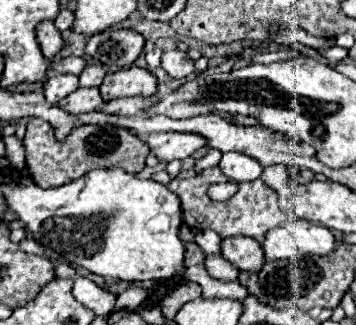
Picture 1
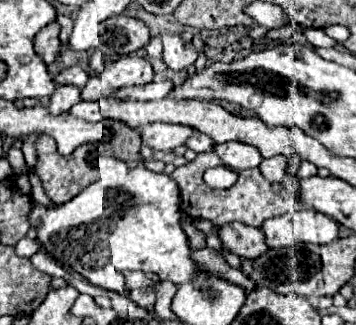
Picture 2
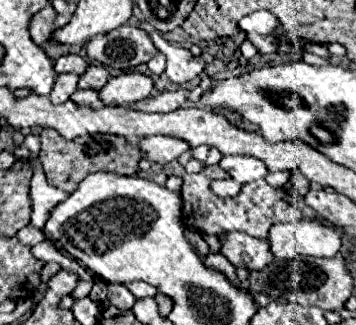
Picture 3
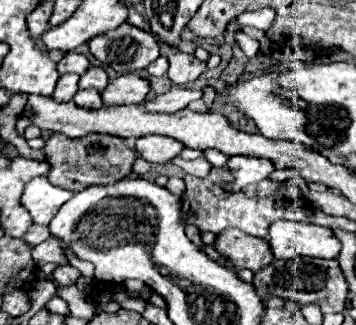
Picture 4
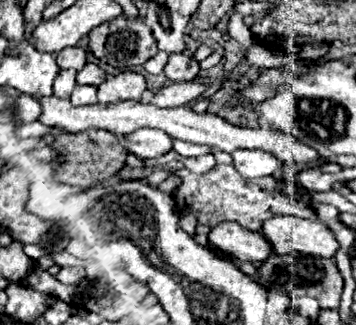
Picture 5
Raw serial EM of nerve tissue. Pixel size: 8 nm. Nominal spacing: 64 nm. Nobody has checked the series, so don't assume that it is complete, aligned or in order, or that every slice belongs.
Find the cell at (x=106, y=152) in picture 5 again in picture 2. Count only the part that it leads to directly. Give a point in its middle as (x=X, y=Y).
(x=63, y=178)

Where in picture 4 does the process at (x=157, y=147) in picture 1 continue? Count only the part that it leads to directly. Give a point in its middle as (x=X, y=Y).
(x=156, y=149)

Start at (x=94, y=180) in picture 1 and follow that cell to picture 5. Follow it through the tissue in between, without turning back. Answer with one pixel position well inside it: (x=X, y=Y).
(x=210, y=300)

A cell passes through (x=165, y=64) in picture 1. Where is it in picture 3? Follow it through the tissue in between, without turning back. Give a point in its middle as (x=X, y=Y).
(x=182, y=67)

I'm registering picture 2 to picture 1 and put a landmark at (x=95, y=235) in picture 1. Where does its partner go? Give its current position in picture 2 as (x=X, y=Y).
(x=97, y=247)

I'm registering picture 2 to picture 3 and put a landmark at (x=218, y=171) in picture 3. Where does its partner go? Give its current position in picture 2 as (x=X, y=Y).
(x=216, y=159)

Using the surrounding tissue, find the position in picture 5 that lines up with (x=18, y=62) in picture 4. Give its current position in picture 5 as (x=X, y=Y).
(x=14, y=57)

